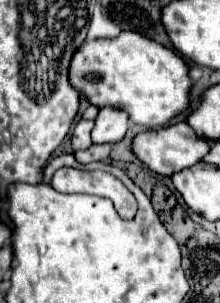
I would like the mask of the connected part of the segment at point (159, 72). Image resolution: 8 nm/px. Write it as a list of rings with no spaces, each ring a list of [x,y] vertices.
[[[123,31],[115,39],[87,41],[73,55],[69,81],[97,107],[117,107],[129,113],[129,119],[145,127],[163,127],[173,117],[191,107],[189,65],[185,59],[135,31]]]

